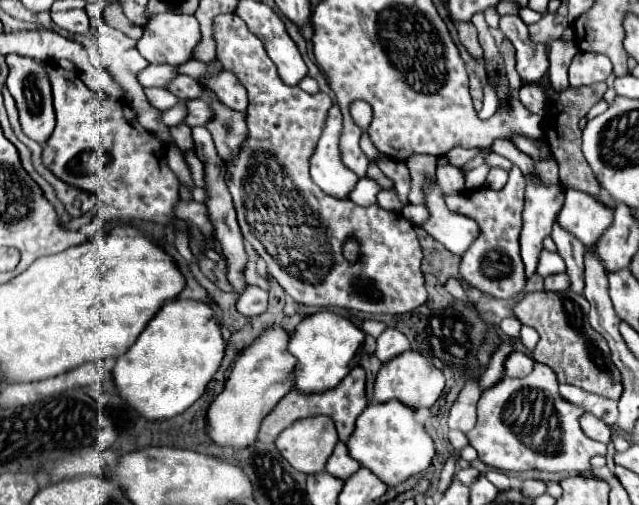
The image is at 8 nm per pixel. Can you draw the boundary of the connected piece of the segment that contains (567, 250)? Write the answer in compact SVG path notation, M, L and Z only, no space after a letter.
M554 222L554 228L552 228L550 236L558 246L558 254L566 262L566 274L572 280L570 290L582 294L582 284L584 284L584 280L582 280L582 276L584 276L584 248L586 246L576 236L570 236L570 232L566 232L558 222Z

